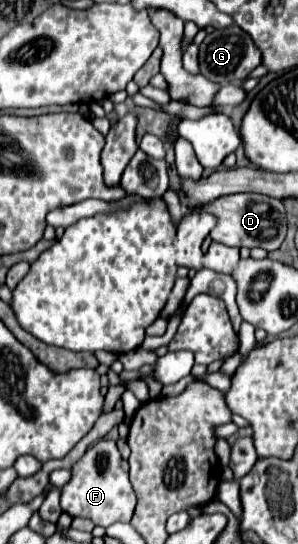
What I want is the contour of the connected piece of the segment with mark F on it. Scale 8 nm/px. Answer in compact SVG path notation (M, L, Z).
M109 438L95 442L71 468L71 480L61 488L61 508L73 518L89 518L97 526L129 522L135 510L135 492L129 482L129 462L121 458L117 444Z

